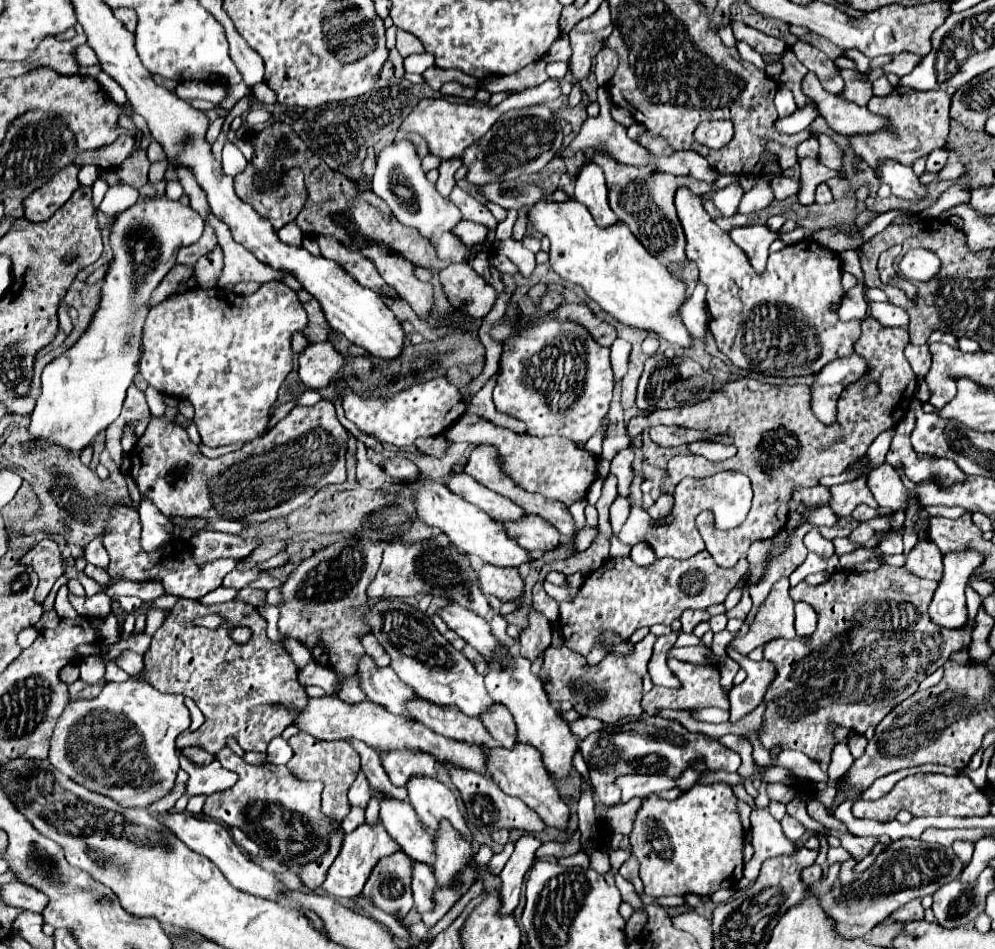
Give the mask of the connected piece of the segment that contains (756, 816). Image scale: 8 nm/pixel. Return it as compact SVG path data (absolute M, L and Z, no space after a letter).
M754 806L752 814L752 846L754 846L754 858L746 862L744 866L744 878L750 878L750 882L756 880L760 872L760 864L772 856L782 856L794 852L794 844L784 836L780 822L776 822L768 808Z

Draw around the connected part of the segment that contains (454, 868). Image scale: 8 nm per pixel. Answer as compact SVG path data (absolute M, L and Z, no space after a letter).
M442 824L442 832L432 832L436 846L436 880L438 886L450 882L470 860L470 844L454 832L448 824Z

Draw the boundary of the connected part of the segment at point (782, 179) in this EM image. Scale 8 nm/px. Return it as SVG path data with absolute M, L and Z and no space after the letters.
M774 176L772 178L772 190L776 194L776 200L784 200L784 198L790 198L794 194L800 192L800 180L792 180L792 178L786 178L786 176Z

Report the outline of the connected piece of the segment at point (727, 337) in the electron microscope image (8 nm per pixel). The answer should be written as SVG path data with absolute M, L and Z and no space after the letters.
M678 188L676 210L686 234L686 256L700 268L700 282L708 286L708 312L710 332L716 346L726 354L732 364L758 372L764 376L808 376L820 372L828 362L850 356L854 342L860 336L860 320L842 322L838 310L844 298L842 288L842 260L836 252L820 246L812 238L792 246L784 246L780 252L770 252L768 266L762 274L754 272L746 252L736 246L728 232L724 232L704 210L702 198L692 194L688 188Z

